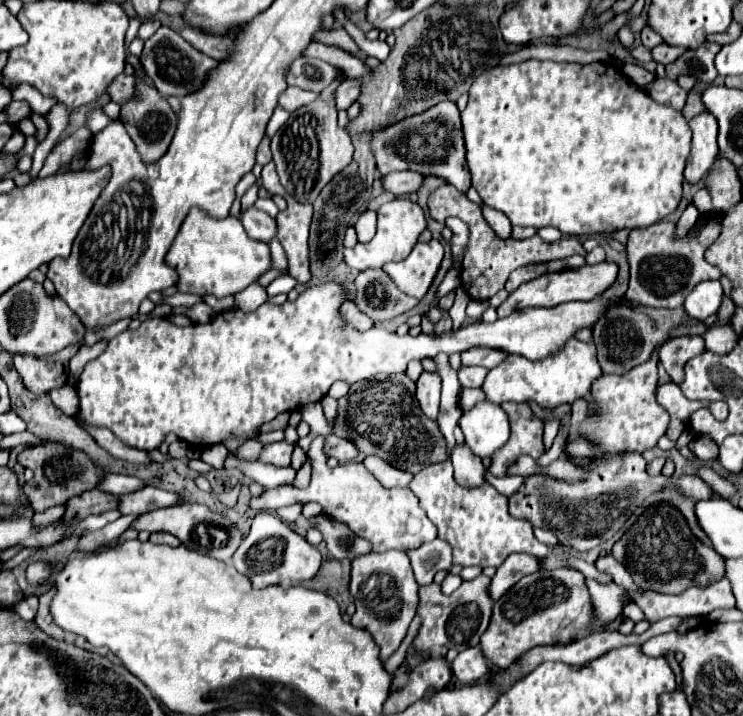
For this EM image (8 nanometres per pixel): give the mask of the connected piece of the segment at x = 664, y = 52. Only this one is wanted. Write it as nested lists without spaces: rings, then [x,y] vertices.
[[[662,43],[662,45],[658,45],[658,47],[654,47],[652,49],[652,57],[654,57],[654,61],[658,61],[658,63],[664,63],[664,65],[668,65],[668,63],[672,63],[672,61],[676,61],[684,51],[688,51],[688,49],[680,49],[680,47],[670,47],[670,45],[666,45],[666,43]]]

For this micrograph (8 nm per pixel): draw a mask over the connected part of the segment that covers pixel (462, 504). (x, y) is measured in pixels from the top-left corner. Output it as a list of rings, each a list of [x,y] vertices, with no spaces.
[[[450,459],[424,467],[418,475],[414,475],[410,489],[420,499],[420,507],[438,527],[438,537],[452,545],[454,563],[464,567],[500,567],[512,553],[528,553],[538,559],[546,559],[550,555],[548,547],[534,537],[532,525],[508,513],[508,497],[488,483],[480,487],[458,485]]]

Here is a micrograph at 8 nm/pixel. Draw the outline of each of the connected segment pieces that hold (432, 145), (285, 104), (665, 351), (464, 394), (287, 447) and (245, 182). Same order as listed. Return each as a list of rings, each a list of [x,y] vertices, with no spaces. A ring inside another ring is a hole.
[[[442,101],[434,105],[432,109],[402,119],[378,133],[374,133],[372,149],[376,155],[376,165],[380,167],[380,175],[388,175],[392,171],[418,171],[426,177],[436,175],[452,183],[458,191],[468,191],[470,187],[470,175],[464,171],[464,139],[462,139],[462,127],[460,127],[460,113],[456,109],[456,103]]]
[[[288,87],[288,89],[280,95],[278,105],[280,105],[282,109],[286,109],[286,111],[292,113],[292,111],[296,111],[296,109],[312,103],[316,97],[318,97],[318,95],[312,93],[312,91],[304,91],[304,89],[300,89],[300,87]]]
[[[676,337],[666,341],[660,349],[660,363],[664,365],[664,369],[668,371],[668,375],[672,377],[674,383],[682,383],[684,379],[684,363],[696,355],[700,355],[702,351],[706,351],[704,339],[702,337]]]
[[[460,387],[460,409],[474,407],[474,405],[480,403],[480,401],[486,401],[486,397],[484,397],[484,393],[482,393],[482,387],[478,387],[478,389]]]
[[[286,441],[264,443],[264,449],[262,449],[258,461],[260,461],[260,463],[266,463],[266,465],[286,467],[286,465],[290,465],[292,449],[294,449],[294,445],[290,445],[290,443],[286,443]]]
[[[252,172],[247,173],[244,177],[239,181],[236,185],[235,191],[236,196],[241,199],[245,192],[252,186],[252,184],[256,183],[257,179]]]

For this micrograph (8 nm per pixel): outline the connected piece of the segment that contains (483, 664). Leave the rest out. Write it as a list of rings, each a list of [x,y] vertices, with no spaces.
[[[472,647],[458,653],[458,657],[452,663],[452,669],[454,669],[456,679],[468,685],[468,683],[482,681],[488,675],[488,661],[480,647]]]

